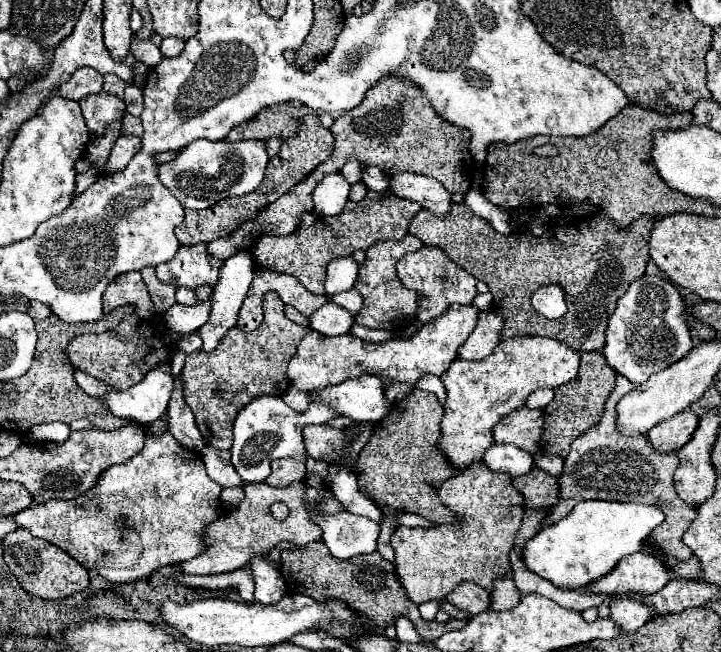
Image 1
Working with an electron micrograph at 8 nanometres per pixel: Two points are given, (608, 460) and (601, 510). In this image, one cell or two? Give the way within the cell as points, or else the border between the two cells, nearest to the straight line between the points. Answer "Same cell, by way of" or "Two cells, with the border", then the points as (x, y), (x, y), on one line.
Two cells, with the border (549, 526), (567, 517), (578, 503), (587, 500), (599, 499), (657, 506)

